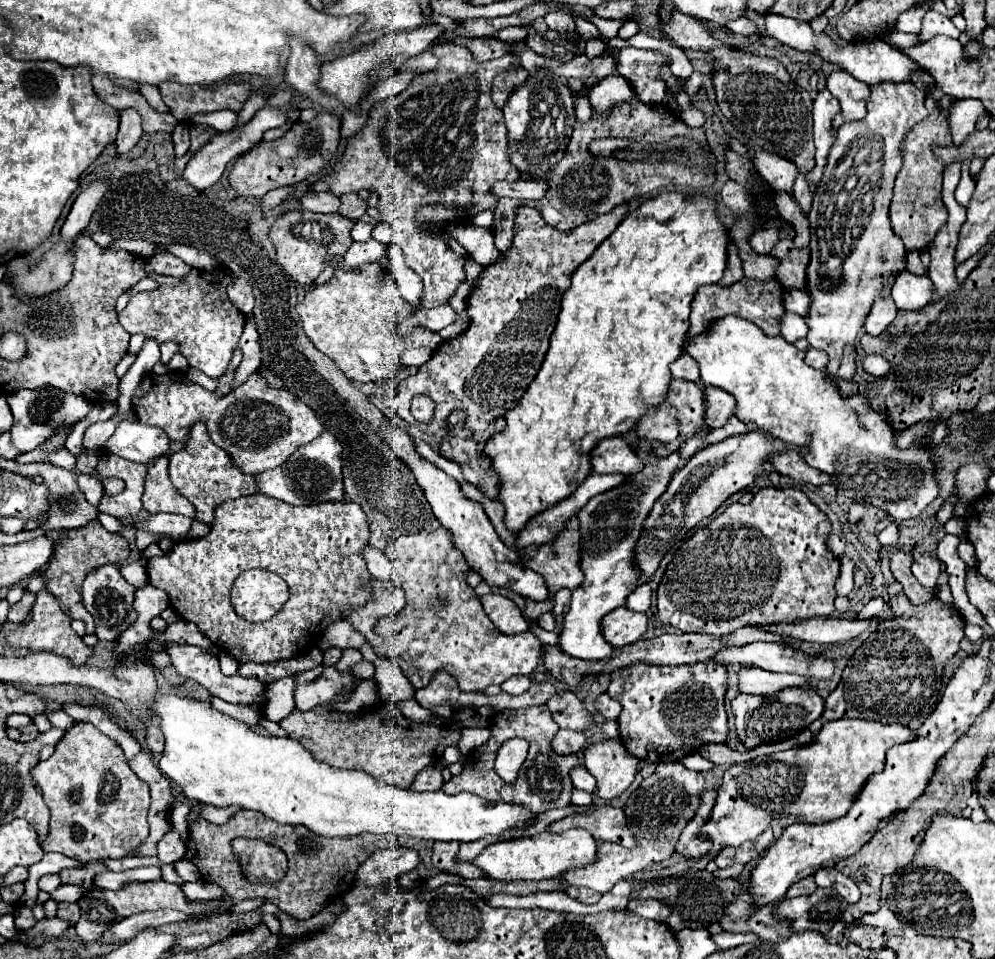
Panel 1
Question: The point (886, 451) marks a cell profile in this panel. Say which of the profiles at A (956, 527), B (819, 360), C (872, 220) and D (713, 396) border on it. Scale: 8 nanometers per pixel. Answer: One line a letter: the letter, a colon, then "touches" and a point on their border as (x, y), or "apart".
A: apart
B: touches (810, 365)
C: touches (829, 378)
D: touches (727, 393)

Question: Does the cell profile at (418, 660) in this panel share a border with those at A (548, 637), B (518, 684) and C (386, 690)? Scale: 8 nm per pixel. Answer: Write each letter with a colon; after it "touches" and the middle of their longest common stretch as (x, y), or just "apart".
A: touches (536, 637)
B: touches (516, 675)
C: touches (405, 675)

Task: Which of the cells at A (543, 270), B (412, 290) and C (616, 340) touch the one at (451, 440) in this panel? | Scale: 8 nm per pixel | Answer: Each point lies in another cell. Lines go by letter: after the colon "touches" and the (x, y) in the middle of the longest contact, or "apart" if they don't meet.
A: touches (463, 422)
B: apart
C: touches (492, 472)

